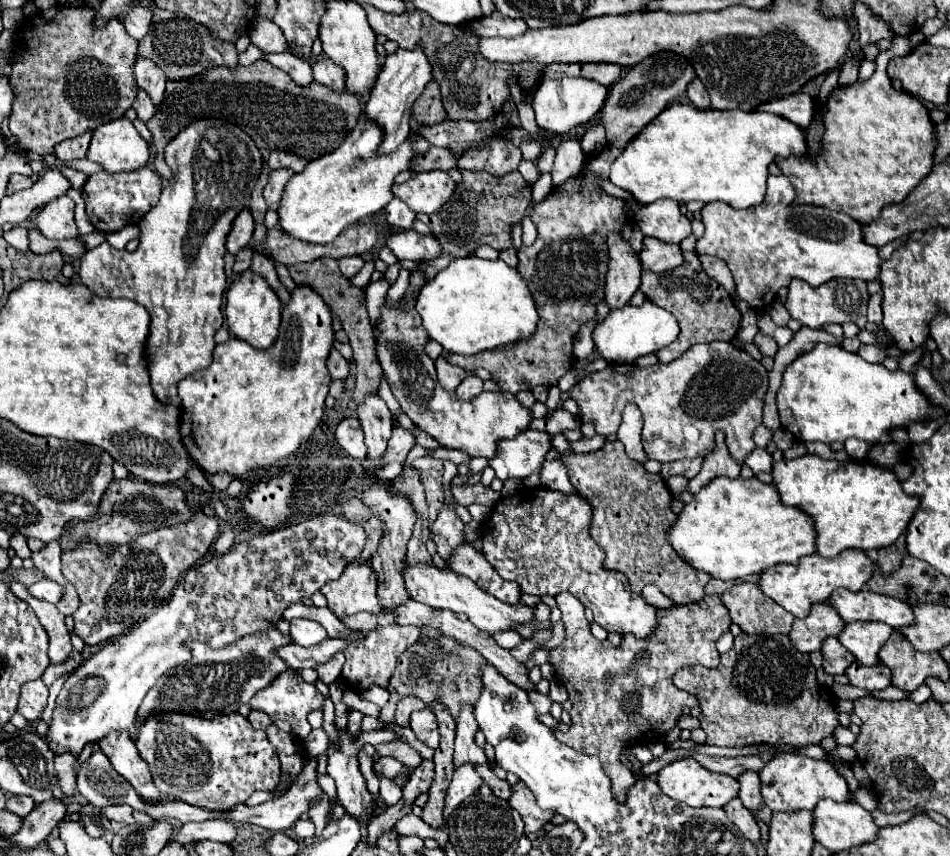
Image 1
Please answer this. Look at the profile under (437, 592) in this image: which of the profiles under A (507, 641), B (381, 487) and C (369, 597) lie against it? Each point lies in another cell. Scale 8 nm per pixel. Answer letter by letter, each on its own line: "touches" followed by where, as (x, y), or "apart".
A: touches (502, 631)
B: touches (403, 584)
C: apart

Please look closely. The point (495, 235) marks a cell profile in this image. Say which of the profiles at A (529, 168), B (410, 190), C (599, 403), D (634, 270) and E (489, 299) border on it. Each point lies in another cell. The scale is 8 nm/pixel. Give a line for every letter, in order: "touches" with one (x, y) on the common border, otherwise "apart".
A: touches (523, 177)
B: touches (441, 206)
C: apart
D: apart
E: touches (447, 266)

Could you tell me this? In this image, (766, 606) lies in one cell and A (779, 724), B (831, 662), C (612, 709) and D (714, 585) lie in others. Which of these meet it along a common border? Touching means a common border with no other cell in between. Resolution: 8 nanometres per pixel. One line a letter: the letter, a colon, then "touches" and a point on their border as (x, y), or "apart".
A: touches (764, 634)
B: apart
C: touches (726, 609)
D: touches (727, 588)

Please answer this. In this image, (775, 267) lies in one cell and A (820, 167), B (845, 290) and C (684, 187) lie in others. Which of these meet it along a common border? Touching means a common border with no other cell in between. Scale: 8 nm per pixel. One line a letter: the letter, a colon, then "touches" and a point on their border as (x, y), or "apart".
A: touches (829, 209)
B: touches (825, 282)
C: touches (746, 207)

